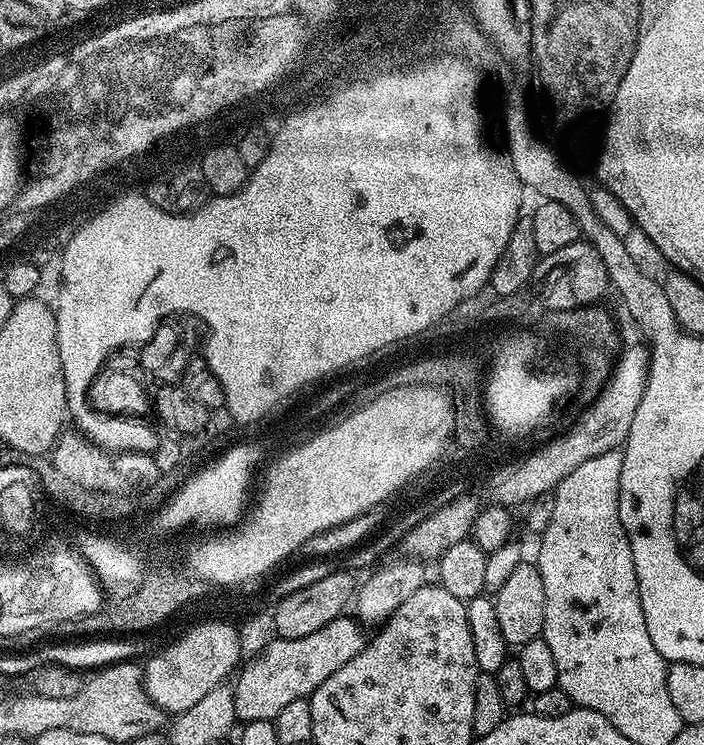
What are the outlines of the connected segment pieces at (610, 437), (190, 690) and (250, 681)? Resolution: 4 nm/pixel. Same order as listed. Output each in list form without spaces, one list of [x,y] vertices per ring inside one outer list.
[[[643,343],[640,344],[632,344],[624,353],[621,351],[617,355],[616,362],[612,365],[612,373],[604,383],[604,389],[598,394],[598,398],[594,398],[592,404],[579,413],[580,417],[573,422],[569,432],[554,437],[537,452],[528,452],[523,457],[524,468],[504,483],[499,491],[504,506],[527,505],[529,500],[555,490],[562,478],[566,478],[566,474],[570,474],[575,467],[582,466],[582,462],[590,462],[590,458],[598,458],[598,454],[615,452],[623,445],[630,434],[630,426],[634,424],[634,414],[648,381],[650,352]]]
[[[208,619],[208,628],[199,628],[196,623],[189,627],[173,644],[168,644],[149,664],[143,665],[144,689],[151,700],[163,709],[166,714],[179,714],[190,710],[194,702],[202,702],[210,690],[221,687],[229,679],[228,668],[232,668],[232,660],[236,660],[236,632],[232,628],[224,628],[224,624],[211,624]]]
[[[345,614],[334,618],[334,622],[326,622],[322,630],[306,634],[306,638],[272,638],[252,661],[248,660],[243,665],[235,679],[237,721],[275,721],[276,716],[282,714],[282,709],[290,706],[290,702],[308,700],[312,692],[318,690],[330,674],[334,674],[334,670],[342,670],[350,658],[362,651],[366,643],[363,630],[359,619]]]

